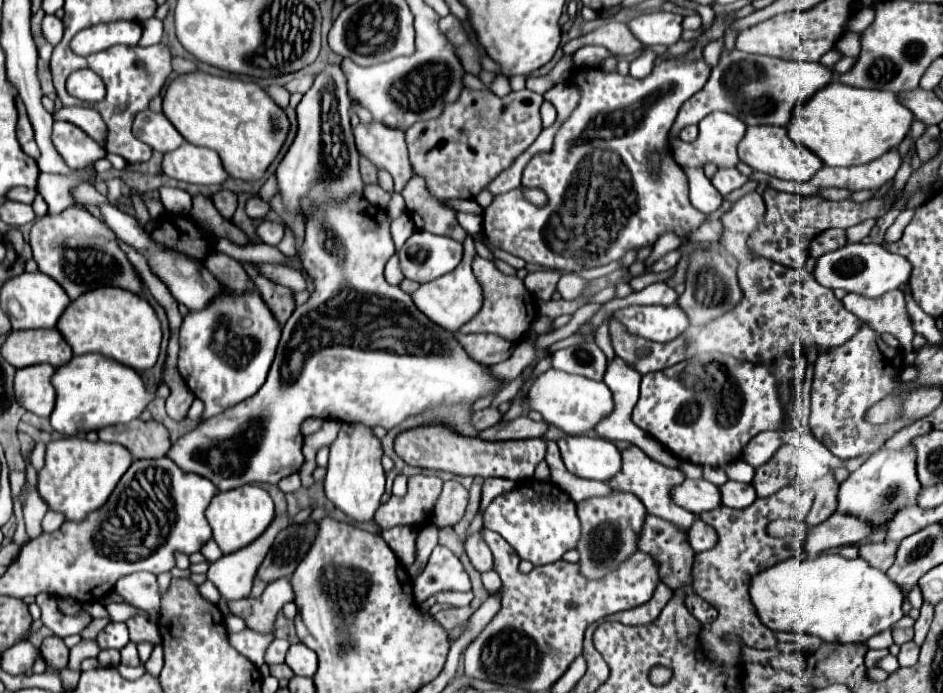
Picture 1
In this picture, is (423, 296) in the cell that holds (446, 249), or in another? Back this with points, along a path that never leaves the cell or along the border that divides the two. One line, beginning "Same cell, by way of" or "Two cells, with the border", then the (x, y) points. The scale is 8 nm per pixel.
Two cells, with the border (420, 284), (432, 282), (456, 270), (463, 259), (463, 243)

